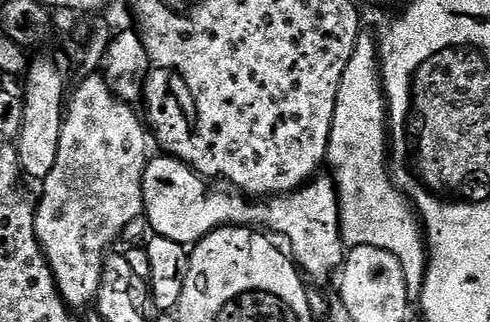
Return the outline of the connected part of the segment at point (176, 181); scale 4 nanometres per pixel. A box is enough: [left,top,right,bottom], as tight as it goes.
[142,157,342,282]

